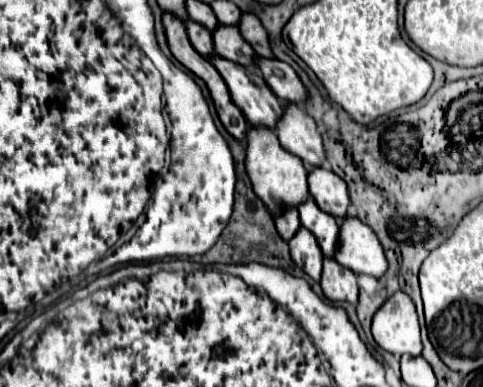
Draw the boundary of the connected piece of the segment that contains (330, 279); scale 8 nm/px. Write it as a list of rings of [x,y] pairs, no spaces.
[[[324,260],[320,286],[330,302],[350,302],[350,304],[358,302],[358,282],[354,272],[344,270],[334,260]]]

